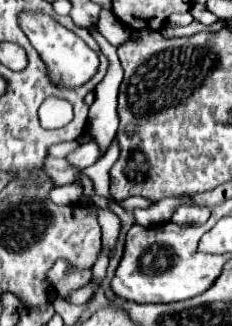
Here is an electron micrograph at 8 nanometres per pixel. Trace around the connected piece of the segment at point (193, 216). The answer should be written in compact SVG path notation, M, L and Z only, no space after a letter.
M178 207L172 215L172 223L176 225L202 225L206 223L210 217L210 209L208 207Z

